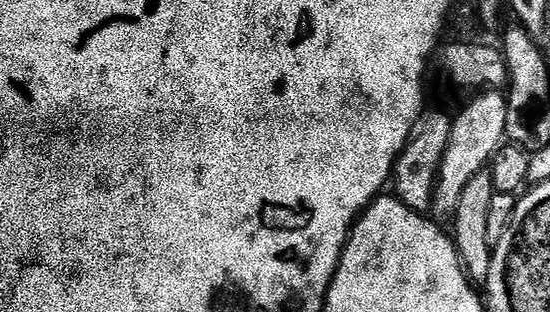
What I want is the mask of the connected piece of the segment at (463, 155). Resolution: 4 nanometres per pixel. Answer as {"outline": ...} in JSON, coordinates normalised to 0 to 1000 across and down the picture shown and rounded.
{"outline":[[[885,292],[869,301],[842,359],[825,372],[816,439],[816,478],[802,516],[798,577],[791,596],[791,628],[782,686],[793,705],[825,705],[831,657],[838,647],[838,619],[867,554],[875,554],[898,510],[922,429],[924,330],[920,308],[907,292]]]}

